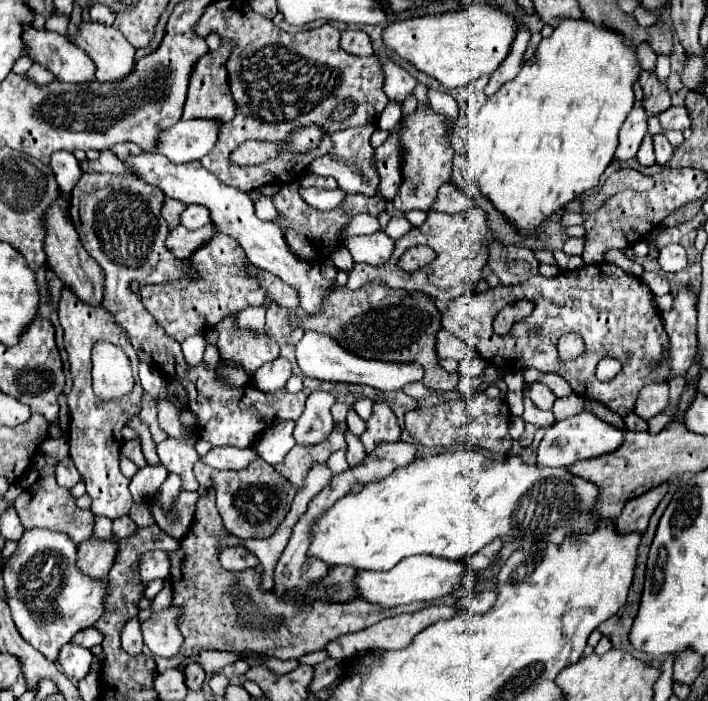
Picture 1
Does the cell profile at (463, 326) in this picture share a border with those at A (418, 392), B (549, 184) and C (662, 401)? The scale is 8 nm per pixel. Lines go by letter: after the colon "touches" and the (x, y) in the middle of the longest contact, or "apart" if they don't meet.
A: apart
B: apart
C: touches (642, 388)

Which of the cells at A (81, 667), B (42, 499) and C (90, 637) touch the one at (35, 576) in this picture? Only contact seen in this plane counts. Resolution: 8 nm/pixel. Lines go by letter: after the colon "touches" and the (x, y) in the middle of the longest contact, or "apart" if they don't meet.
A: touches (61, 648)
B: touches (55, 531)
C: touches (81, 630)

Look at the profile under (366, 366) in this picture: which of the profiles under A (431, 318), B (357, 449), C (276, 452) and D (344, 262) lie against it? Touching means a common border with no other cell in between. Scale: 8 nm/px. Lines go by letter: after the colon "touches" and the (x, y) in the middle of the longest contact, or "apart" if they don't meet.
A: touches (366, 357)
B: apart
C: apart
D: apart

